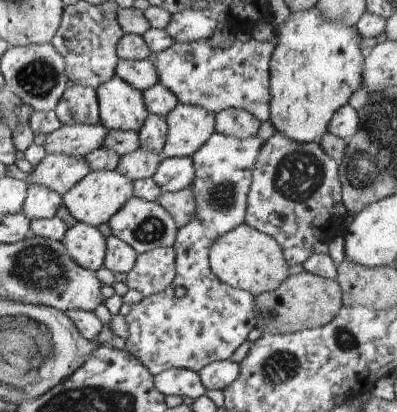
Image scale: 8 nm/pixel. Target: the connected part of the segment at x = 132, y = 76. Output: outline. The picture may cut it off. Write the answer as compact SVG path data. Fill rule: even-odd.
M120 58L115 66L114 76L139 91L143 91L158 82L156 69L148 59L126 60Z

